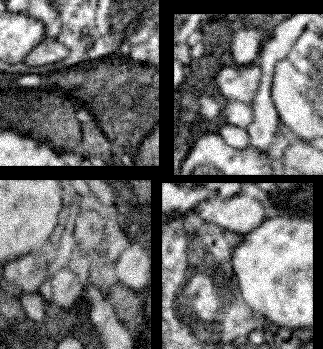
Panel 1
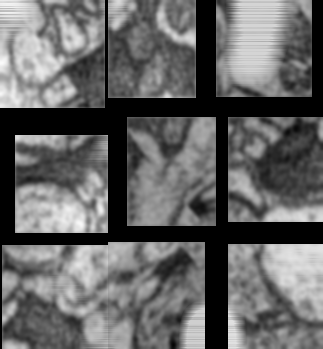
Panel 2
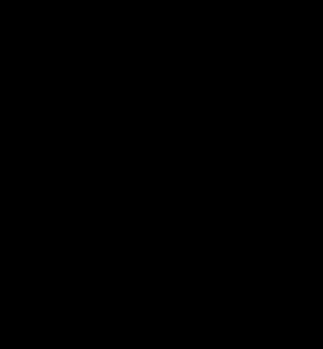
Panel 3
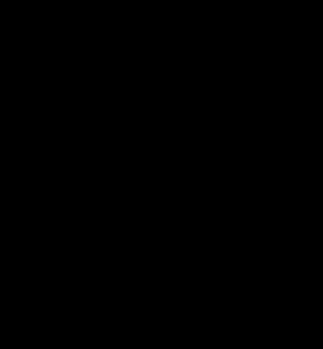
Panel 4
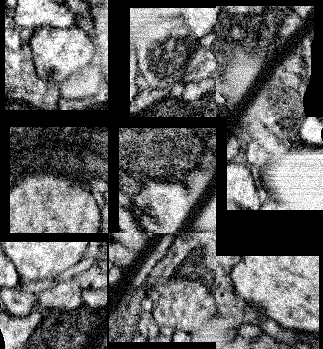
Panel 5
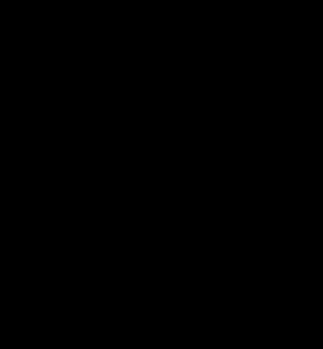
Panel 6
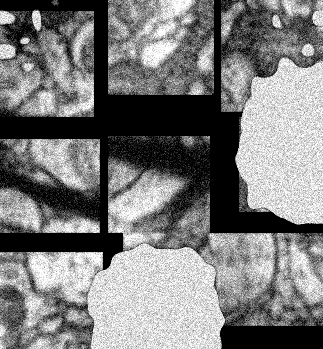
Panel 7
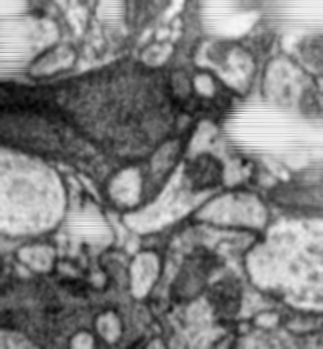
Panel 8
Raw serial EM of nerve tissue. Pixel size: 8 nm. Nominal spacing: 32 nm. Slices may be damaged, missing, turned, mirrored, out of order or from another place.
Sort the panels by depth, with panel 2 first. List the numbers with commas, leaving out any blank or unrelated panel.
2, 5, 7, 8, 1

